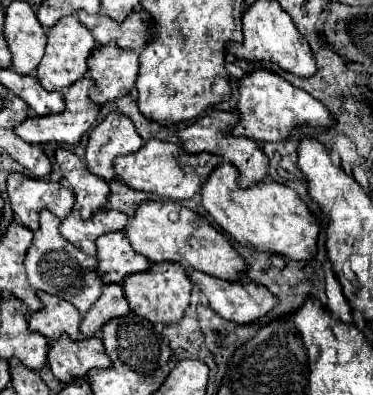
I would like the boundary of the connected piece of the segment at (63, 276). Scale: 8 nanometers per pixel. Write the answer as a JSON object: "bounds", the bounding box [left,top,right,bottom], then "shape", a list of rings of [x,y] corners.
{"bounds":[24,210,104,312],"shape":[[[44,210],[40,214],[40,228],[34,232],[34,240],[32,240],[32,244],[26,252],[26,260],[24,260],[26,276],[28,276],[28,282],[32,288],[60,296],[62,300],[68,300],[70,304],[74,304],[80,312],[86,312],[90,308],[90,304],[94,304],[100,298],[104,282],[94,272],[96,258],[80,252],[74,244],[64,240],[58,232],[58,224],[60,224],[60,218],[56,218],[52,212]]]}

